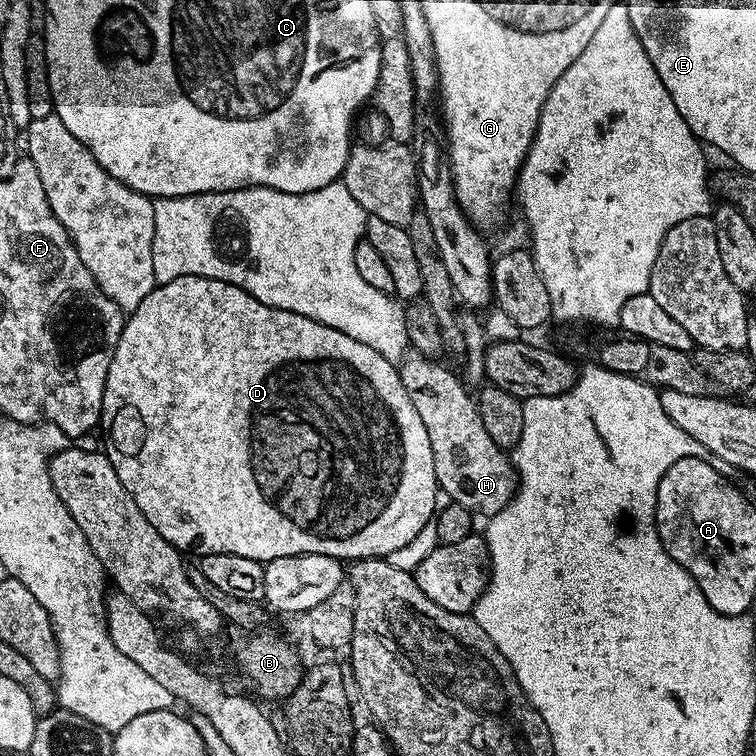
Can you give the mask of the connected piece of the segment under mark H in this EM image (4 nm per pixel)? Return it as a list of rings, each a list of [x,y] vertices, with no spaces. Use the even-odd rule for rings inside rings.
[[[419,354],[405,355],[398,371],[422,426],[430,434],[434,454],[434,474],[441,493],[468,512],[491,518],[509,504],[518,491],[516,469],[509,453],[499,448],[486,434],[477,401],[467,392],[465,381],[435,359]],[[465,388],[465,389],[464,389]]]

